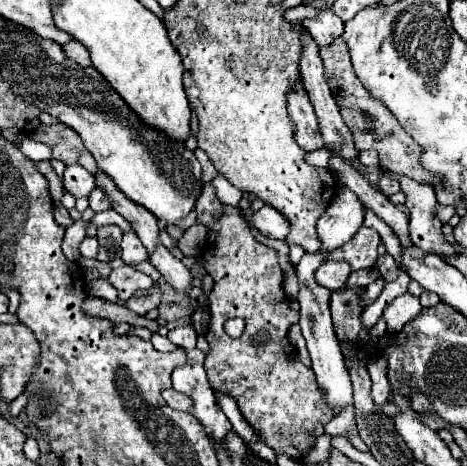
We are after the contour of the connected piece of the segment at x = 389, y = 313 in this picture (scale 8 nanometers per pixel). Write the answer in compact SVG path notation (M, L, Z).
M402 294L398 298L394 298L382 318L386 320L386 328L388 328L388 334L396 334L400 332L410 320L414 320L418 314L420 314L422 306L420 306L420 300L416 296L410 296L410 294Z

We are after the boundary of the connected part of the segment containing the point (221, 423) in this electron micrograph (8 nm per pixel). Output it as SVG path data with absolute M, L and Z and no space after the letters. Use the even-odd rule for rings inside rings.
M194 348L194 350L184 350L186 352L186 364L174 368L172 372L172 386L174 390L190 396L194 400L194 410L192 414L198 418L198 422L208 428L206 432L214 440L222 440L230 430L230 422L220 410L214 390L208 384L206 370L204 370L204 352Z

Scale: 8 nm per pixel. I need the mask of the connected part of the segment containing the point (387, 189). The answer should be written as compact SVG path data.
M382 172L382 174L380 174L378 186L380 186L380 192L382 192L384 196L392 196L392 194L400 192L400 184L398 184L398 180L392 178L388 172Z

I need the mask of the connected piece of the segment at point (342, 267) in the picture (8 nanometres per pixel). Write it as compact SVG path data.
M324 262L314 274L316 282L328 290L342 288L348 276L350 276L350 266L346 262Z

